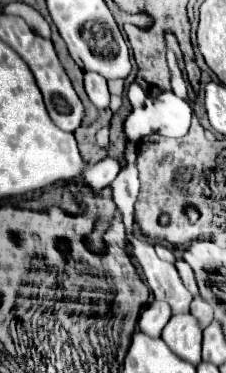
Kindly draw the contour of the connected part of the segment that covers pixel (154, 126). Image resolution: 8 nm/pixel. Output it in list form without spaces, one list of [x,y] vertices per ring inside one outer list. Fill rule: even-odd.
[[[165,91],[153,99],[153,107],[133,109],[125,121],[127,139],[141,139],[151,133],[165,137],[187,135],[193,119],[193,107],[187,99]]]

